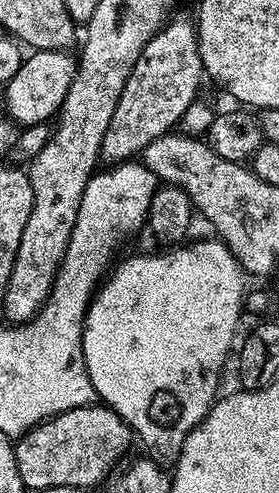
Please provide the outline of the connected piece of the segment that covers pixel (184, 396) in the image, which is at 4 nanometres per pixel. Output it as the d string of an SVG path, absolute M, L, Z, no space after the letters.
M217 238L198 240L194 245L186 242L162 251L166 252L130 256L109 273L105 283L95 291L90 309L86 311L82 349L95 397L130 425L137 439L138 436L142 439L149 459L163 466L173 466L178 462L188 434L197 428L210 413L214 401L219 399L222 367L230 351L232 356L239 339L238 323L244 315L248 286L242 281L242 265Z

